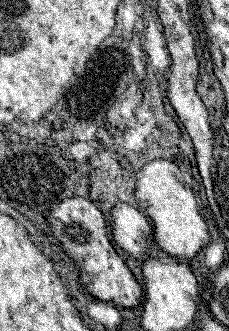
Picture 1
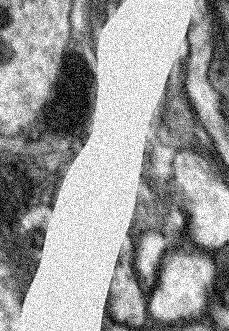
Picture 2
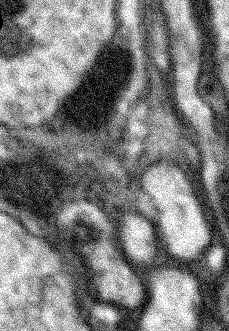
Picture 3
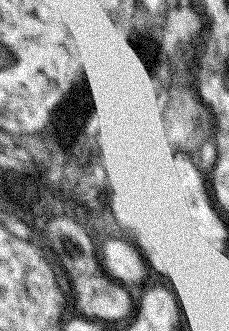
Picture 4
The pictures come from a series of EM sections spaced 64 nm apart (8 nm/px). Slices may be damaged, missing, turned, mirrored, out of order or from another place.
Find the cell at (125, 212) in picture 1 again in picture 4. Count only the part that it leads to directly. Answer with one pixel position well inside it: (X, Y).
(126, 262)

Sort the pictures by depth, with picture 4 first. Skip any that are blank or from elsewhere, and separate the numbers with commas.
4, 3, 2, 1

